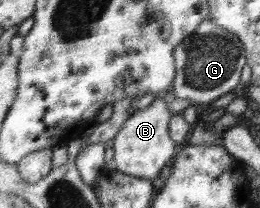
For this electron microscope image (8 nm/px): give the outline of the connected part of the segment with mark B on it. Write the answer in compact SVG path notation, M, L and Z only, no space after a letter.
M155 98L147 107L130 114L113 137L114 153L110 163L114 169L146 179L158 177L158 171L168 163L170 157L175 157L174 153L176 153L175 141L171 135L168 135L168 121L171 121L172 117L172 111L164 98Z

